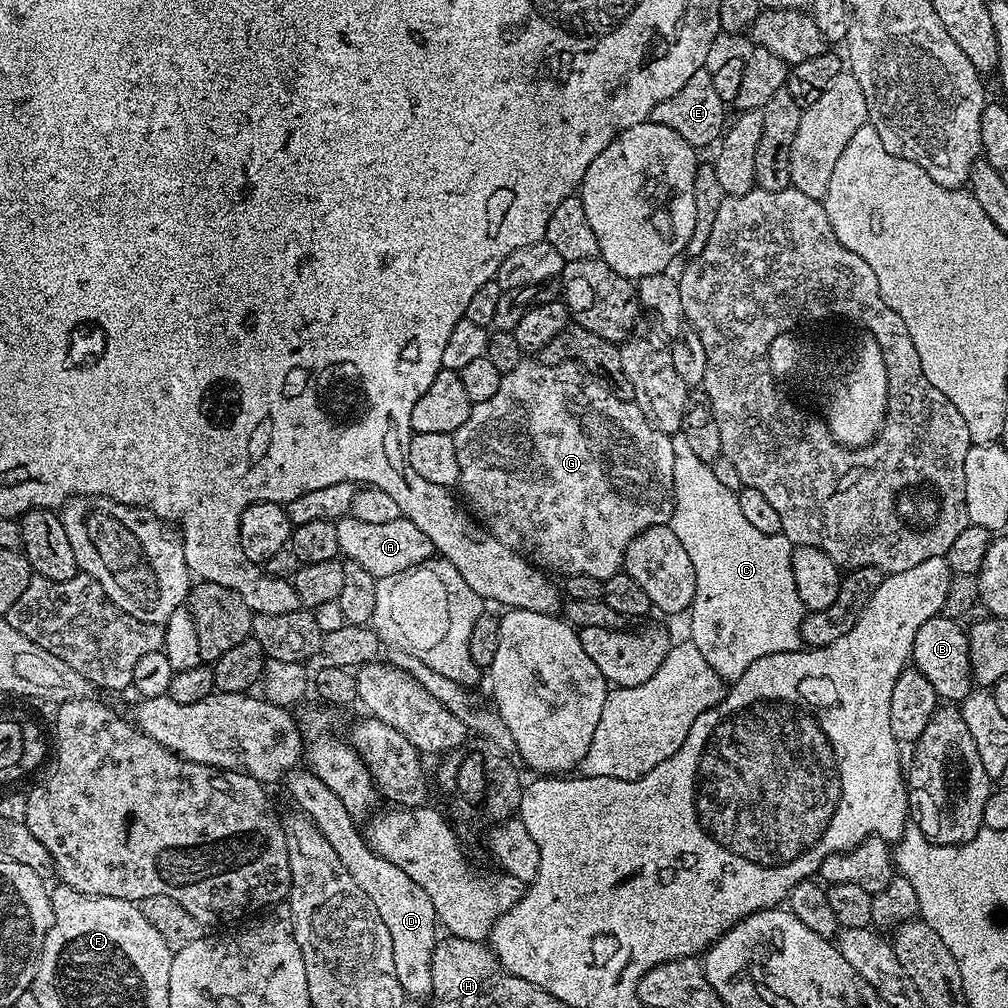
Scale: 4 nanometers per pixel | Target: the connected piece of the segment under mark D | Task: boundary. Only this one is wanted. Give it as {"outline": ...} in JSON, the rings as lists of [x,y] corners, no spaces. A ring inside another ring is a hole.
{"outline":[[[299,764],[283,772],[281,786],[292,790],[292,798],[299,811],[302,811],[315,825],[334,849],[334,854],[341,859],[342,866],[350,873],[350,878],[370,898],[374,908],[381,915],[386,930],[390,933],[391,946],[394,953],[395,974],[404,994],[418,1000],[432,995],[432,954],[438,943],[438,921],[434,904],[427,897],[426,890],[418,882],[399,869],[394,862],[387,862],[369,848],[365,835],[360,832],[354,822],[350,808],[343,805],[342,800],[310,768]]]}

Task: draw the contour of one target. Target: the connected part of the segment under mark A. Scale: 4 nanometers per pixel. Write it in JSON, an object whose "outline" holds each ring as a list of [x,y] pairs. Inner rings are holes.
{"outline":[[[349,514],[335,521],[335,526],[338,530],[340,556],[344,560],[358,562],[362,570],[367,570],[377,580],[415,568],[418,564],[426,564],[434,556],[430,538],[426,538],[426,534],[422,534],[414,522],[403,518],[394,522],[358,522],[358,518]]]}

